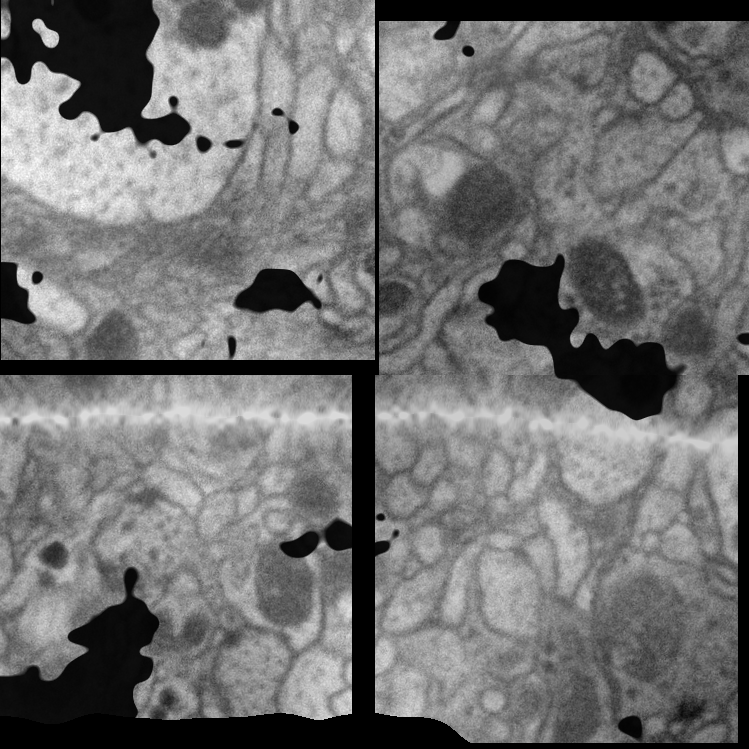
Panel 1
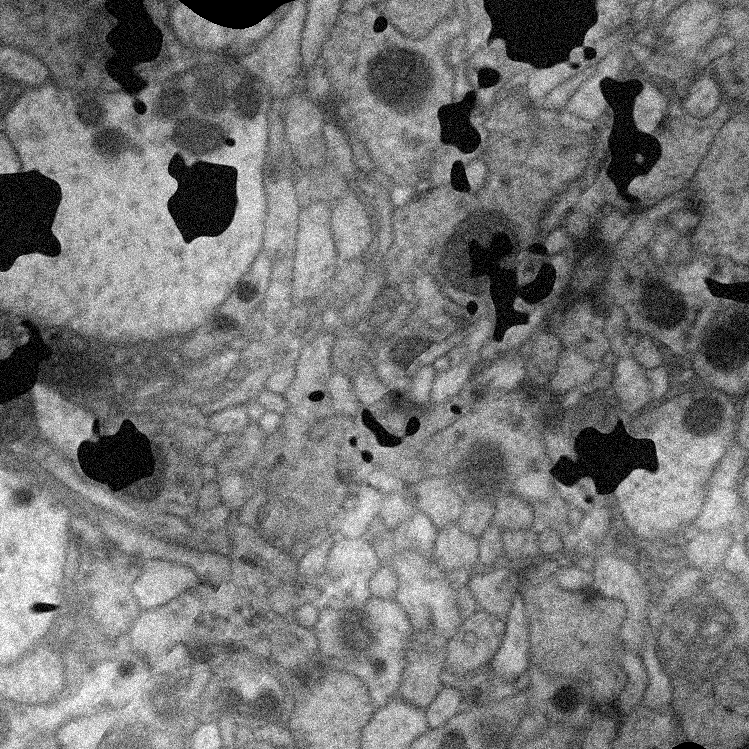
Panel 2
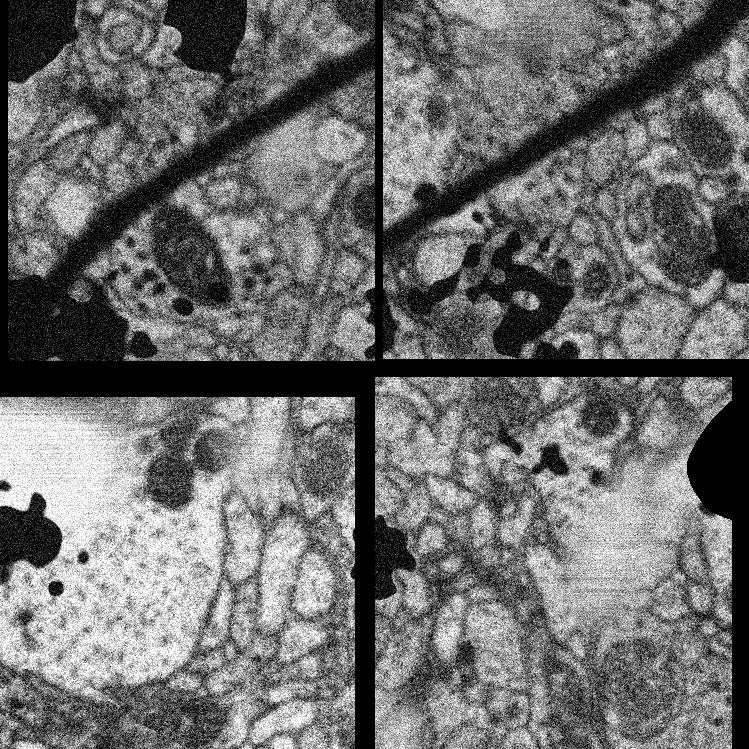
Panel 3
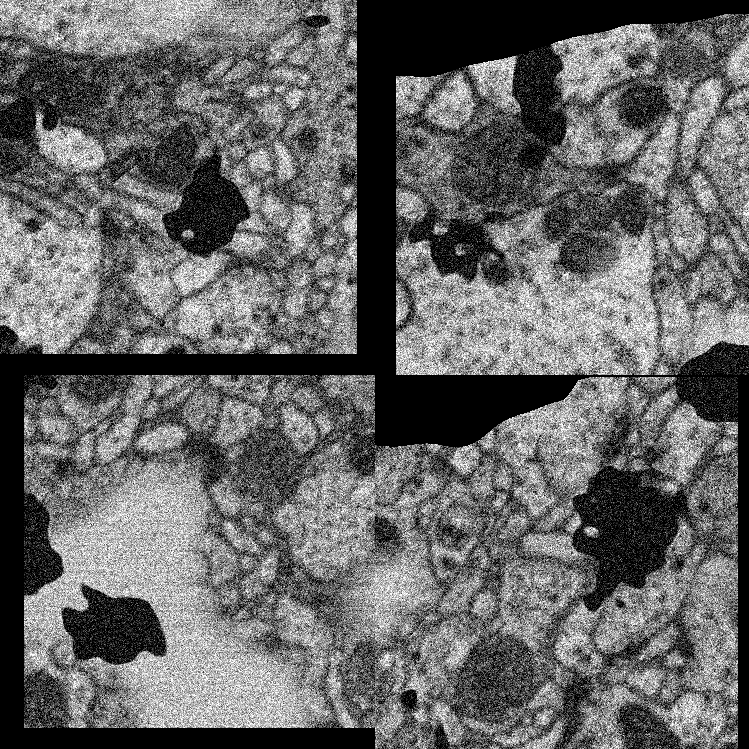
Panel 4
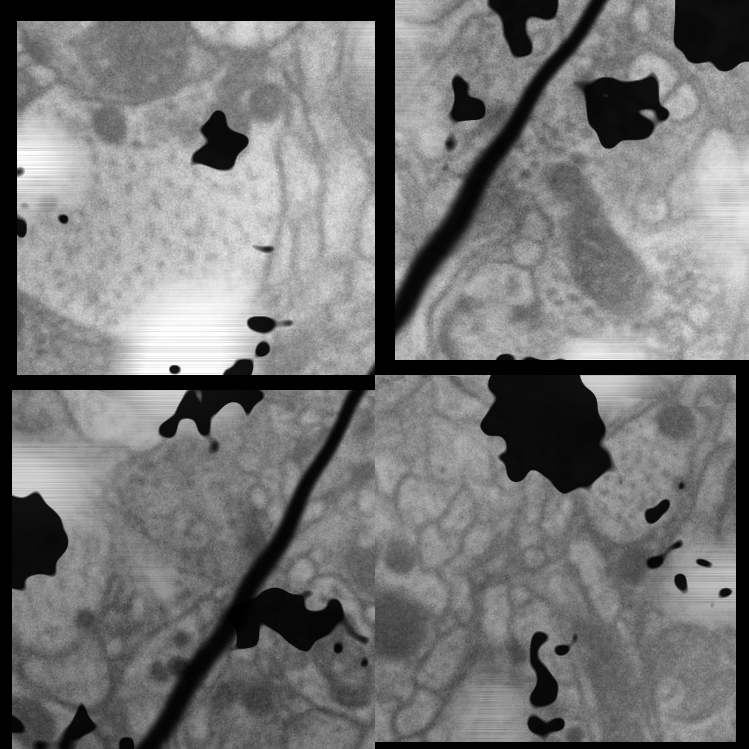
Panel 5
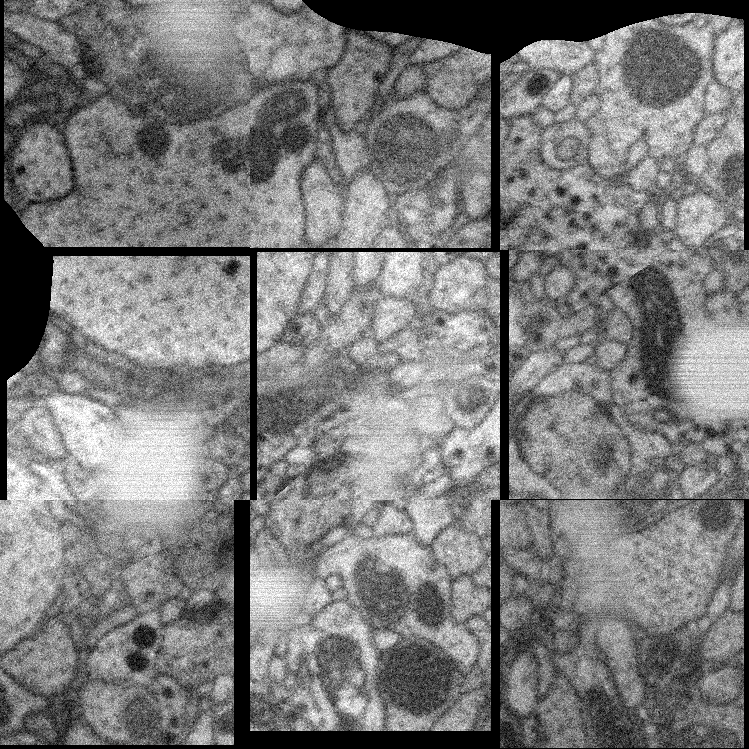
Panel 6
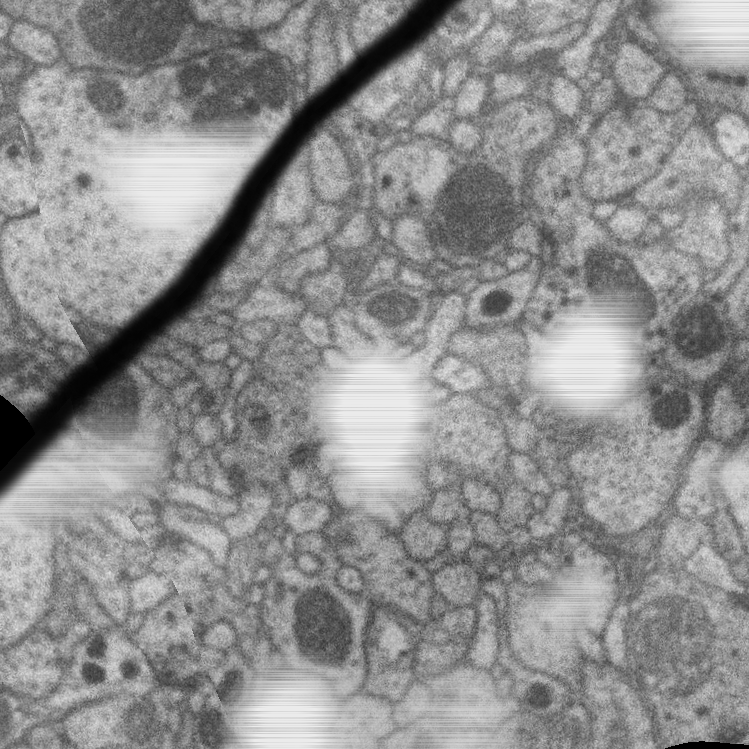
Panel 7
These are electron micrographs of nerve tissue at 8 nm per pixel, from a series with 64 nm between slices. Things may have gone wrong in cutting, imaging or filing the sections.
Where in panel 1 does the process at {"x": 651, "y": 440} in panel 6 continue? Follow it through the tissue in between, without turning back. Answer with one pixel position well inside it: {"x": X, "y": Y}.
{"x": 541, "y": 353}

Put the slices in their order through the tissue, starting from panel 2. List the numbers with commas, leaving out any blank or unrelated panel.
2, 4, 7, 1, 3, 5, 6

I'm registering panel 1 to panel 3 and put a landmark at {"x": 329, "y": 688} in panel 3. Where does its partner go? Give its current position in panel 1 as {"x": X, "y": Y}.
{"x": 357, "y": 218}

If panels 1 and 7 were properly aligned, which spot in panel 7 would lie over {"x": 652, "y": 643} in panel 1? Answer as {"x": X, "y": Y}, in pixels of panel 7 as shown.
{"x": 688, "y": 669}

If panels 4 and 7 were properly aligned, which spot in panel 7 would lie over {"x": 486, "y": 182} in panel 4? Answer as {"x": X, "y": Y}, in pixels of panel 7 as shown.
{"x": 119, "y": 35}

